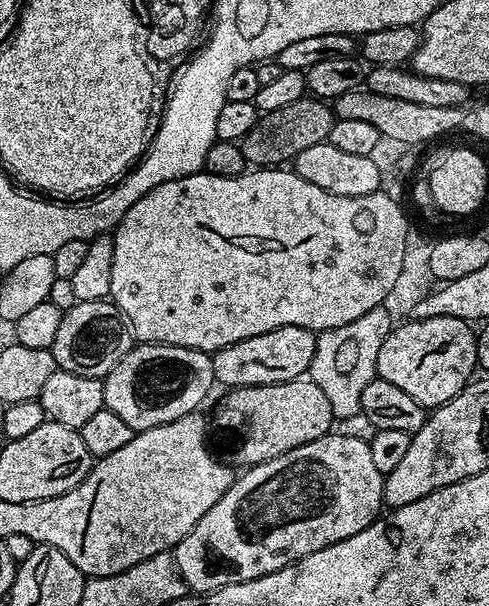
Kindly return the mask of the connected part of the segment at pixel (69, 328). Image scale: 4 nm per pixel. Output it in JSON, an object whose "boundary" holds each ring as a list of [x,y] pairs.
{"boundary":[[[111,299],[76,300],[73,305],[65,311],[58,338],[54,338],[50,349],[56,367],[61,372],[103,378],[134,347],[132,329]]]}

